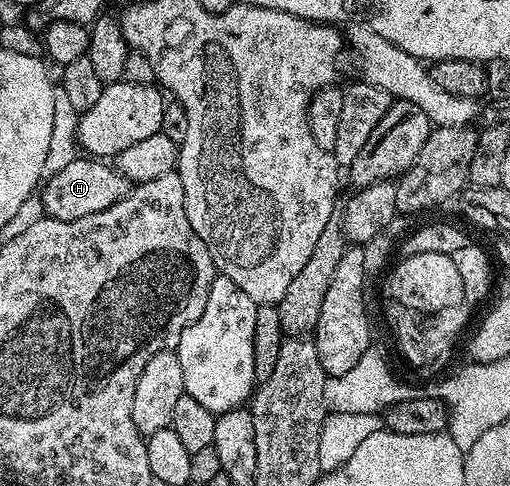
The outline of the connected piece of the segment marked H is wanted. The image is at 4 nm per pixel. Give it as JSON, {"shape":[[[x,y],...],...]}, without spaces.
{"shape":[[[77,156],[65,168],[44,181],[41,197],[45,213],[50,219],[74,221],[114,205],[126,196],[130,187],[131,182],[114,165],[89,156]]]}

